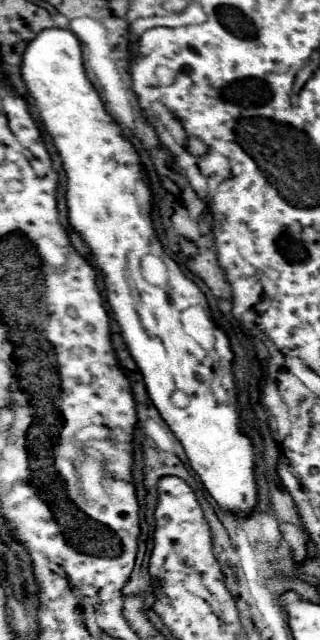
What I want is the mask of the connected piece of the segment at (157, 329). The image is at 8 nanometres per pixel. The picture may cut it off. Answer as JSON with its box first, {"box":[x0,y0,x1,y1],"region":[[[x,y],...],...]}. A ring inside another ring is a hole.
{"box":[22,27,258,517],"region":[[[56,27],[40,31],[36,39],[32,39],[30,45],[26,47],[22,61],[22,77],[40,111],[40,119],[50,137],[54,139],[54,145],[58,147],[58,153],[62,157],[62,165],[68,177],[66,201],[68,201],[70,225],[82,235],[86,245],[92,249],[96,265],[104,273],[108,303],[122,329],[122,337],[142,371],[146,391],[154,407],[160,411],[170,431],[182,443],[192,469],[198,473],[206,491],[216,499],[220,509],[236,517],[252,515],[258,505],[258,485],[254,475],[256,457],[254,457],[252,439],[244,435],[240,429],[240,413],[236,407],[237,387],[232,369],[234,351],[230,347],[230,339],[213,322],[202,289],[182,273],[182,269],[174,259],[170,259],[164,253],[151,219],[152,193],[144,167],[140,163],[140,155],[136,147],[128,141],[128,137],[122,133],[120,125],[106,111],[96,87],[88,79],[82,59],[82,45],[78,37],[68,29],[56,29]],[[146,253],[154,253],[166,259],[170,269],[170,279],[164,289],[144,281],[140,262]],[[203,342],[214,342],[210,345],[212,349],[210,353],[202,348]],[[176,389],[184,391],[190,397],[190,403],[184,409],[174,407],[174,403],[170,401]]]}

